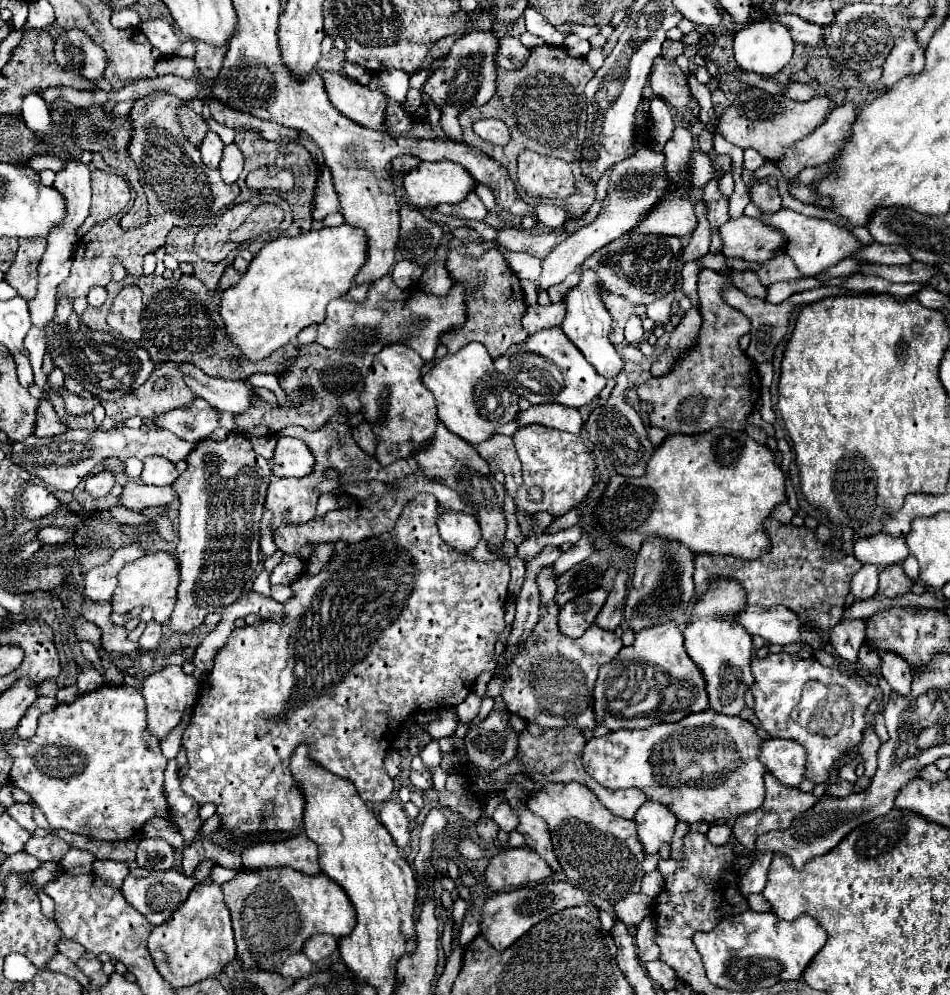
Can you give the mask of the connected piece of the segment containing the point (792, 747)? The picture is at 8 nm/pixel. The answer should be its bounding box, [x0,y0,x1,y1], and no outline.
[760,739,806,787]

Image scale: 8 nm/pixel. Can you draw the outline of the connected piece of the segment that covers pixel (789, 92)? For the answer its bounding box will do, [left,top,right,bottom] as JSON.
[783,83,816,101]

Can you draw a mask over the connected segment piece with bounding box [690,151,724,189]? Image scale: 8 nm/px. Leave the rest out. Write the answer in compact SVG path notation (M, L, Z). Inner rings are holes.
M694 151L692 153L692 167L690 167L690 183L696 189L702 189L710 179L720 179L724 173L716 173L710 155Z

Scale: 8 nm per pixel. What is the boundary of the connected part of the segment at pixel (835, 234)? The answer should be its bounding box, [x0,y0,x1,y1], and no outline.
[744,202,864,275]

